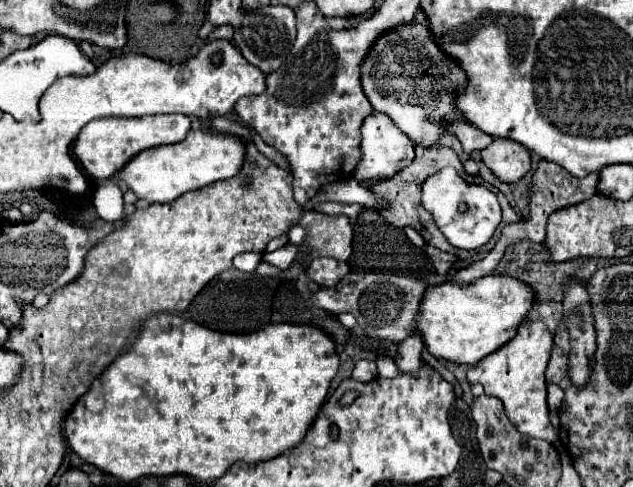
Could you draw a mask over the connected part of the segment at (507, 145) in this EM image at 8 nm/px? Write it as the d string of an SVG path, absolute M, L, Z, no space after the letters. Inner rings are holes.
M494 138L494 142L488 148L484 148L480 154L484 164L502 182L516 182L524 178L530 170L532 152L508 138Z

